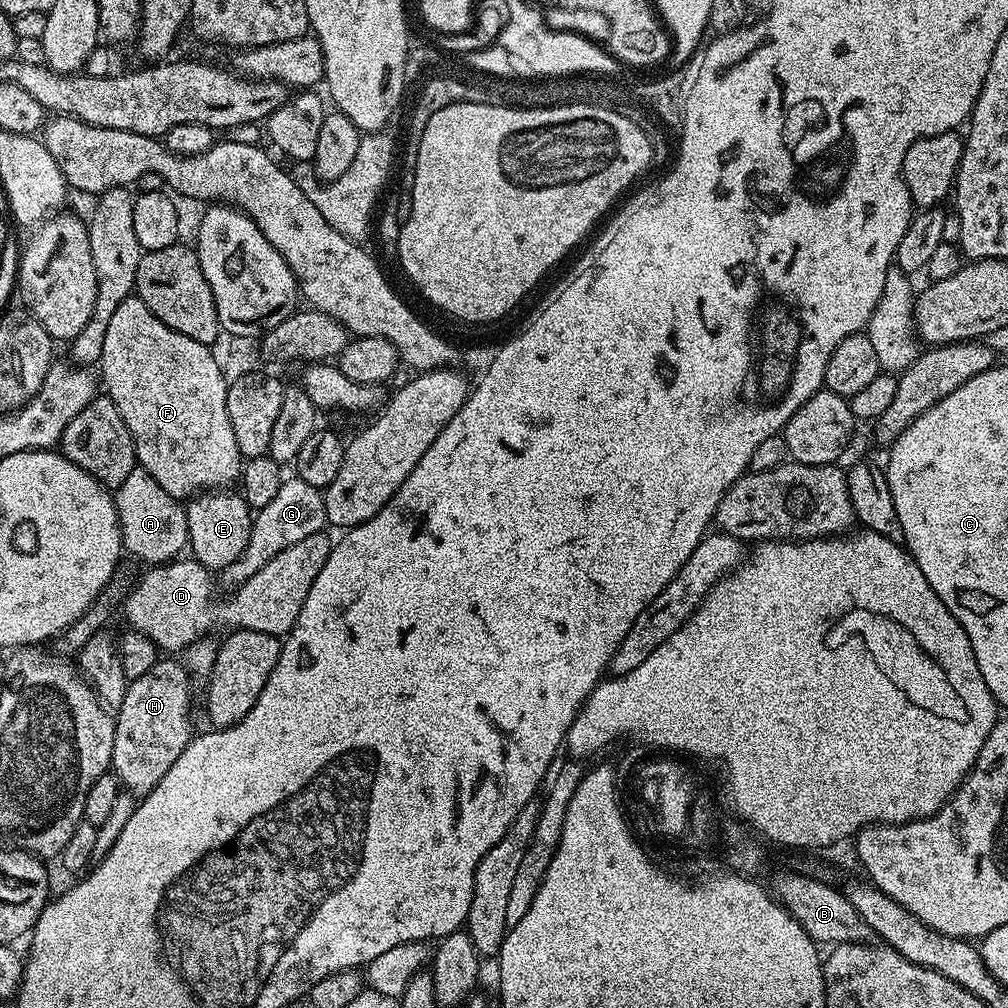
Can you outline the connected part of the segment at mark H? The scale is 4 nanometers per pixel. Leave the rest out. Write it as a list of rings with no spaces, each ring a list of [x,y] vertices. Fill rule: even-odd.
[[[160,658],[157,659],[154,666],[150,666],[150,670],[146,670],[146,674],[142,674],[142,678],[131,681],[126,690],[126,698],[122,698],[122,706],[115,709],[114,719],[116,721],[116,729],[114,730],[114,750],[112,751],[111,771],[115,772],[116,779],[127,791],[131,792],[137,798],[147,796],[150,790],[154,790],[154,786],[158,786],[158,782],[162,782],[162,778],[166,778],[166,770],[170,770],[170,766],[174,766],[174,762],[178,762],[178,758],[182,754],[182,750],[186,750],[189,740],[194,735],[192,729],[192,720],[188,717],[188,707],[192,704],[192,687],[193,681],[190,679],[187,670],[184,669],[183,663],[176,658]]]

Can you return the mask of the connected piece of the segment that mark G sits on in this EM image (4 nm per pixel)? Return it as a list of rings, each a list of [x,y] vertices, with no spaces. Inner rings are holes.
[[[299,478],[285,479],[278,495],[253,515],[250,542],[246,542],[246,550],[242,550],[242,554],[238,554],[238,558],[234,558],[234,562],[222,570],[225,582],[228,586],[235,586],[246,578],[254,578],[254,574],[258,574],[258,570],[262,570],[262,566],[274,558],[274,554],[286,550],[286,546],[294,546],[294,542],[302,542],[302,538],[310,534],[324,532],[325,528],[323,491]]]

